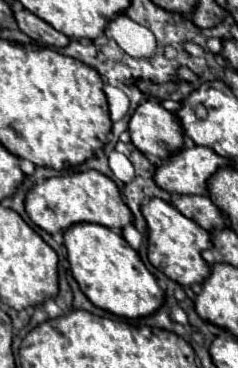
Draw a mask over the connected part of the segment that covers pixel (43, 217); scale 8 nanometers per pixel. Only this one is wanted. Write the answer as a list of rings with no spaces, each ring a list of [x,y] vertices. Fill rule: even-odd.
[[[81,171],[45,179],[33,185],[25,197],[25,211],[29,219],[47,233],[61,233],[75,223],[97,223],[109,229],[123,229],[131,223],[131,211],[121,199],[117,185],[99,171]]]

